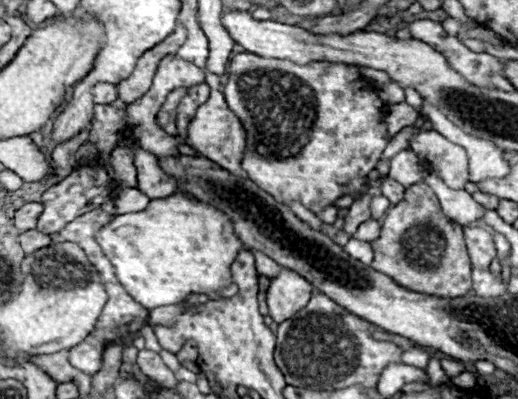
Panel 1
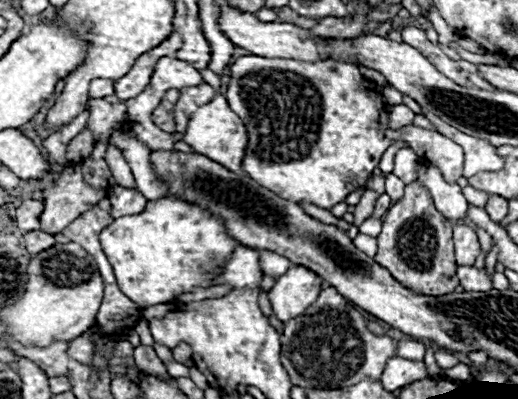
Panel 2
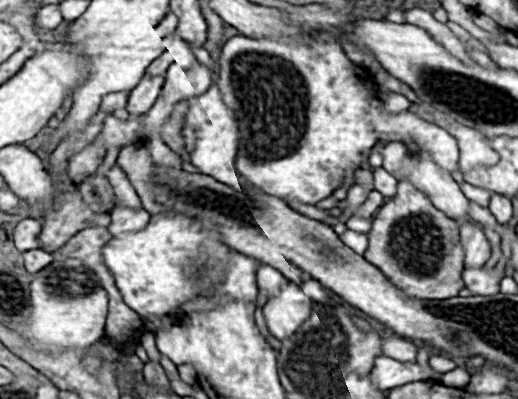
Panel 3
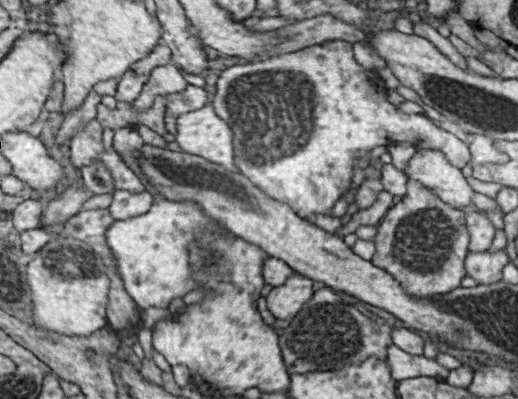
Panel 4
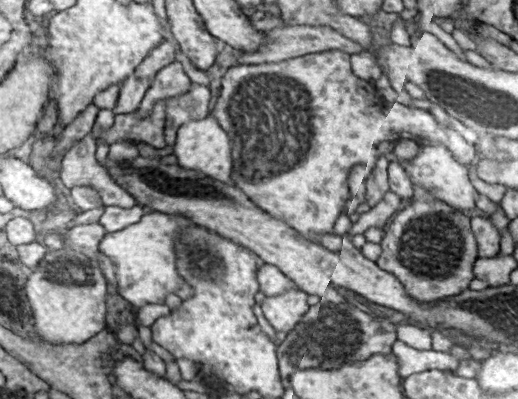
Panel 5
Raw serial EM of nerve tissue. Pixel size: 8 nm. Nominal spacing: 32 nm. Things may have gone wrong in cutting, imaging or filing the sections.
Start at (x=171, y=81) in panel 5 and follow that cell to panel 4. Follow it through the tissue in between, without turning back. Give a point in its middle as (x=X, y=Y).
(x=167, y=80)

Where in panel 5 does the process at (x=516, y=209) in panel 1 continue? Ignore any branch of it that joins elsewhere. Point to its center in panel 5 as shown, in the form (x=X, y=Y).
(x=512, y=203)

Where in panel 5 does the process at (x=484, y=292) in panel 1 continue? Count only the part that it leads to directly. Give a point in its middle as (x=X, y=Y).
(x=494, y=271)

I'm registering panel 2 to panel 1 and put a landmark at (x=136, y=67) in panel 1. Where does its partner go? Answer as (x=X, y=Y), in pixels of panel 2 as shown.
(x=131, y=67)

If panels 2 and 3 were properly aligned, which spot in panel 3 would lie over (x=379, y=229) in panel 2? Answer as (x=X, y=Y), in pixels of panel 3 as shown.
(x=370, y=225)

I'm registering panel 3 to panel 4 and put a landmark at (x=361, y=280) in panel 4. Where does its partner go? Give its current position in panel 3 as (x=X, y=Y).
(x=351, y=276)

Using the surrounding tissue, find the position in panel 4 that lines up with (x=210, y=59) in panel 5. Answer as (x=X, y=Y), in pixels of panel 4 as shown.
(x=202, y=63)

